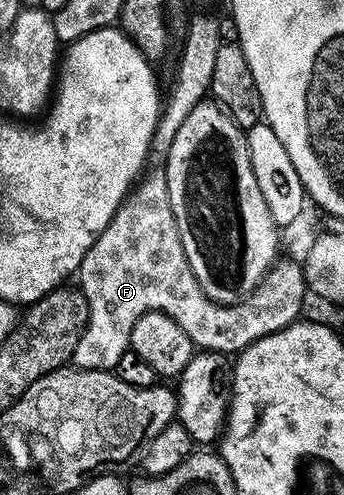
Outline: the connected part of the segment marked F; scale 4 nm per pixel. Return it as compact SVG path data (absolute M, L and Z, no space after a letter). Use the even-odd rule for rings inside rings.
M159 168L149 173L123 198L123 204L113 219L79 264L77 285L88 300L88 325L70 357L74 368L114 370L121 355L129 352L133 323L137 323L137 319L146 313L169 315L169 319L173 319L173 323L177 323L177 327L181 327L181 331L185 331L185 335L189 335L189 339L200 350L228 355L238 355L257 339L281 331L300 320L302 313L299 312L303 309L303 300L309 297L309 290L302 264L298 260L276 260L264 275L263 282L238 305L218 305L216 301L210 301L205 291L201 291L193 275L193 267L189 267L189 259L185 259L185 247L181 247L181 235L177 235L177 219L173 219L173 207L169 203L166 172Z

